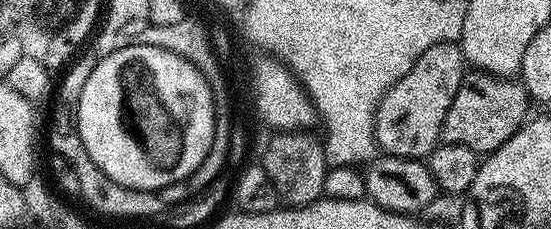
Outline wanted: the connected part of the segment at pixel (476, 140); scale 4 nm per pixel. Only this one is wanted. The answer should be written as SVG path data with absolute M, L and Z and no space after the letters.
M500 82L496 92L483 92L480 88L461 86L446 118L442 122L440 139L445 144L457 144L474 150L477 154L489 154L500 148L517 130L529 115L530 97L516 82Z

